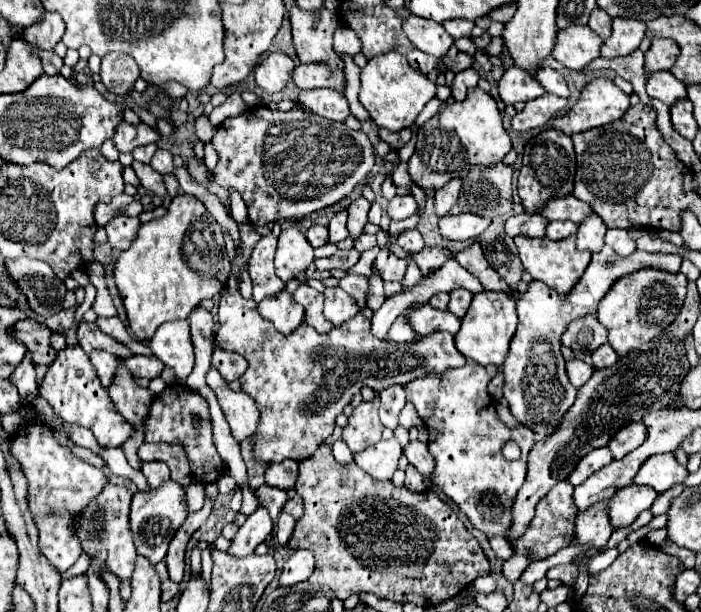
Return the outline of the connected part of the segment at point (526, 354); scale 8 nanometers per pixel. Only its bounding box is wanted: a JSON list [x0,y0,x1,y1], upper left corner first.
[504,246,680,438]

